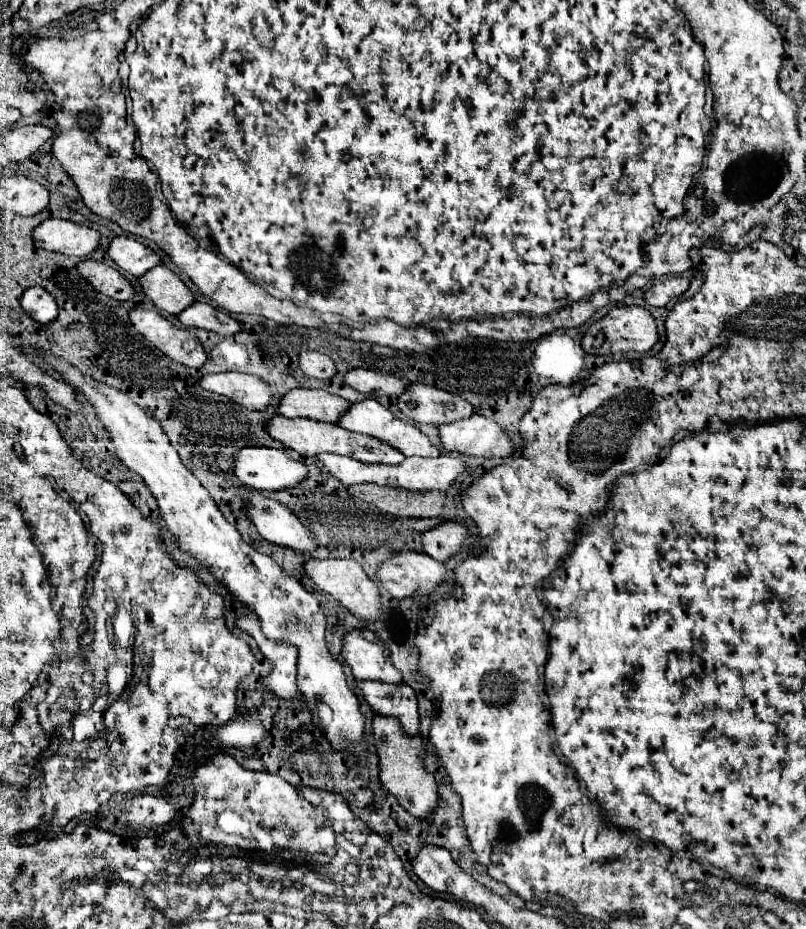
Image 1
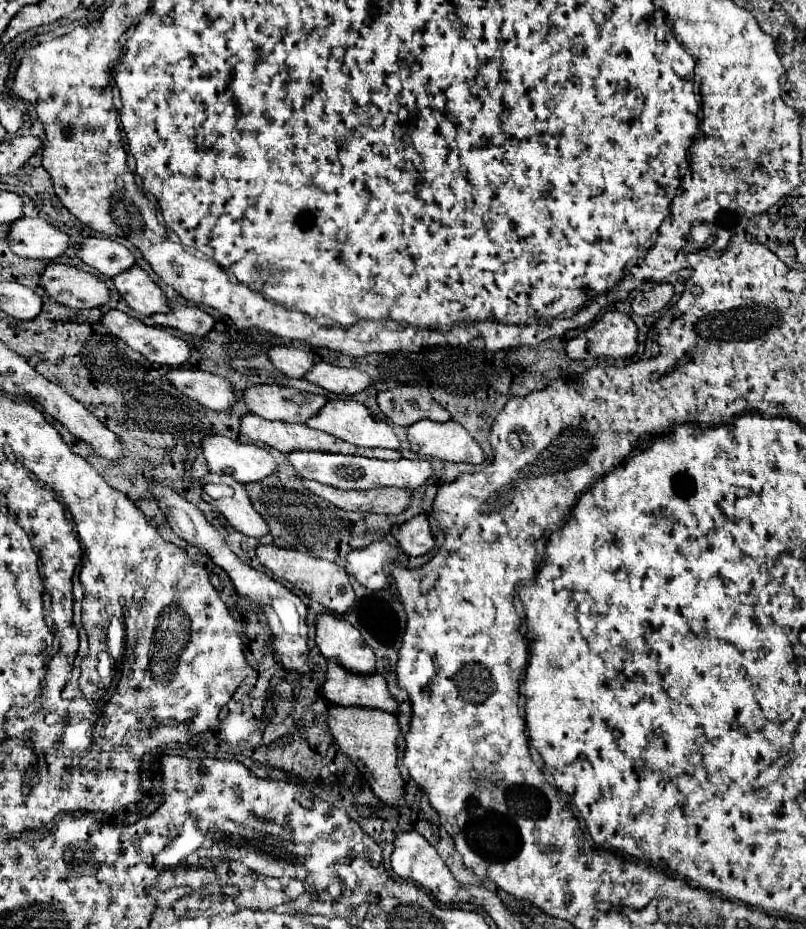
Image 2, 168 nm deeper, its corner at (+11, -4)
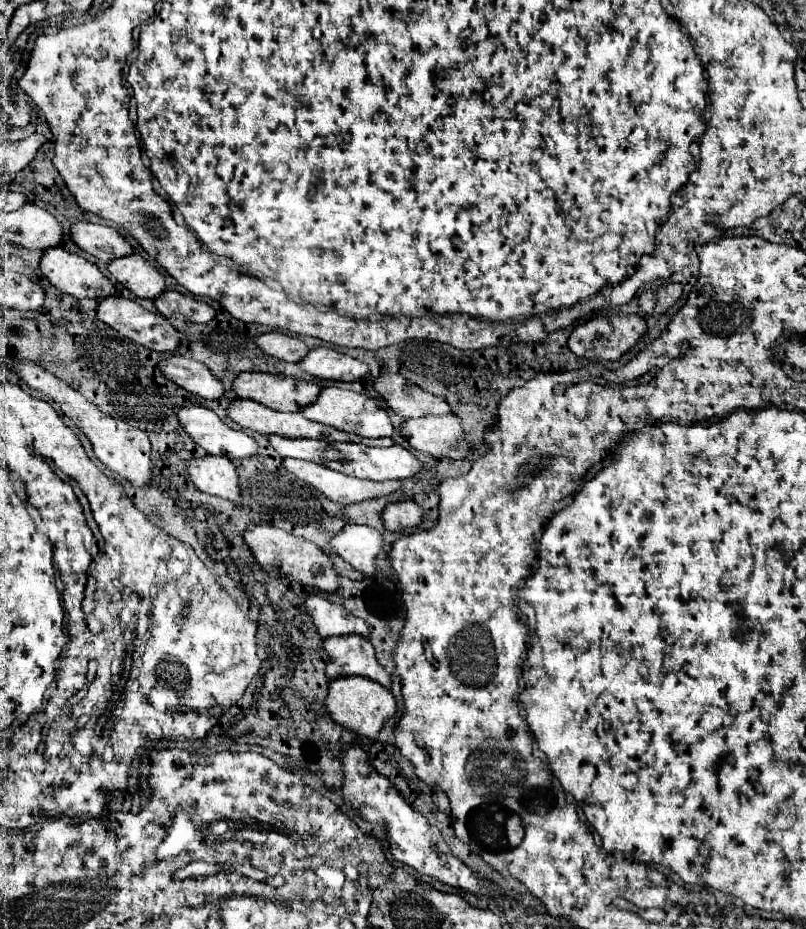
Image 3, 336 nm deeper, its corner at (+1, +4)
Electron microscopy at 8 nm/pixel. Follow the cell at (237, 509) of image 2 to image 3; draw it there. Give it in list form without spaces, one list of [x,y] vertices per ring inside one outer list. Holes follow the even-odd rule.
[[[206,454],[202,458],[192,458],[186,464],[186,472],[200,492],[240,502],[236,468],[228,458],[212,454]]]

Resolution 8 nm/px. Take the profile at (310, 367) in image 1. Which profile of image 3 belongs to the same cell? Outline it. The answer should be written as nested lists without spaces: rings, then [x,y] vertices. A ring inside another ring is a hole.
[[[266,332],[266,334],[258,334],[254,338],[254,344],[266,352],[268,356],[274,356],[278,360],[284,362],[300,362],[306,354],[308,354],[308,346],[290,334],[284,332]]]

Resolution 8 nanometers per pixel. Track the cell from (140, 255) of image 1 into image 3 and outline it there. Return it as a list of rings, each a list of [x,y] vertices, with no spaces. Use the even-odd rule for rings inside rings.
[[[74,222],[70,226],[70,238],[84,252],[96,256],[102,262],[112,258],[122,258],[132,254],[132,246],[110,226],[92,224],[92,222]]]

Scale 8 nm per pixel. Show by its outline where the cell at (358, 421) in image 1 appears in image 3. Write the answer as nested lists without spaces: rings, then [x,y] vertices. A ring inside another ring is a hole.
[[[336,386],[322,388],[316,402],[302,408],[300,414],[304,414],[312,422],[334,426],[334,428],[340,428],[344,432],[352,432],[352,434],[366,436],[366,438],[384,438],[384,436],[392,436],[392,432],[394,432],[386,410],[380,408],[376,404],[376,400],[372,400],[366,394],[358,394],[358,392],[352,392],[352,390],[342,390],[342,388],[336,388]]]

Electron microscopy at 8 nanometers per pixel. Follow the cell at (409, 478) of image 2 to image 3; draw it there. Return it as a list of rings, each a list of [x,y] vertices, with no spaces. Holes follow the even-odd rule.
[[[268,436],[270,446],[282,456],[282,458],[300,458],[310,460],[314,464],[338,470],[342,474],[354,476],[354,478],[366,478],[366,480],[404,480],[414,476],[422,470],[422,462],[406,448],[394,444],[390,448],[370,448],[364,444],[350,444],[350,442],[330,442],[330,440],[306,440],[306,438],[284,438],[284,436]]]

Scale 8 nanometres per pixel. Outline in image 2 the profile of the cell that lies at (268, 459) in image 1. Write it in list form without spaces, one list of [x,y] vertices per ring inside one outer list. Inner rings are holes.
[[[206,436],[202,450],[210,472],[230,474],[240,484],[258,482],[276,470],[276,462],[268,450],[254,444],[240,444],[226,436]]]

